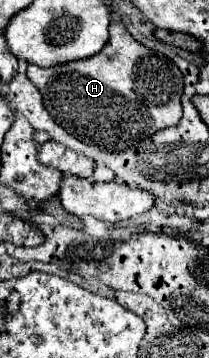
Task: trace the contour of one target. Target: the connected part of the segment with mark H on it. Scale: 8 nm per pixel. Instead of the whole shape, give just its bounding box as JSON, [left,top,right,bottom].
[27,21,183,149]

